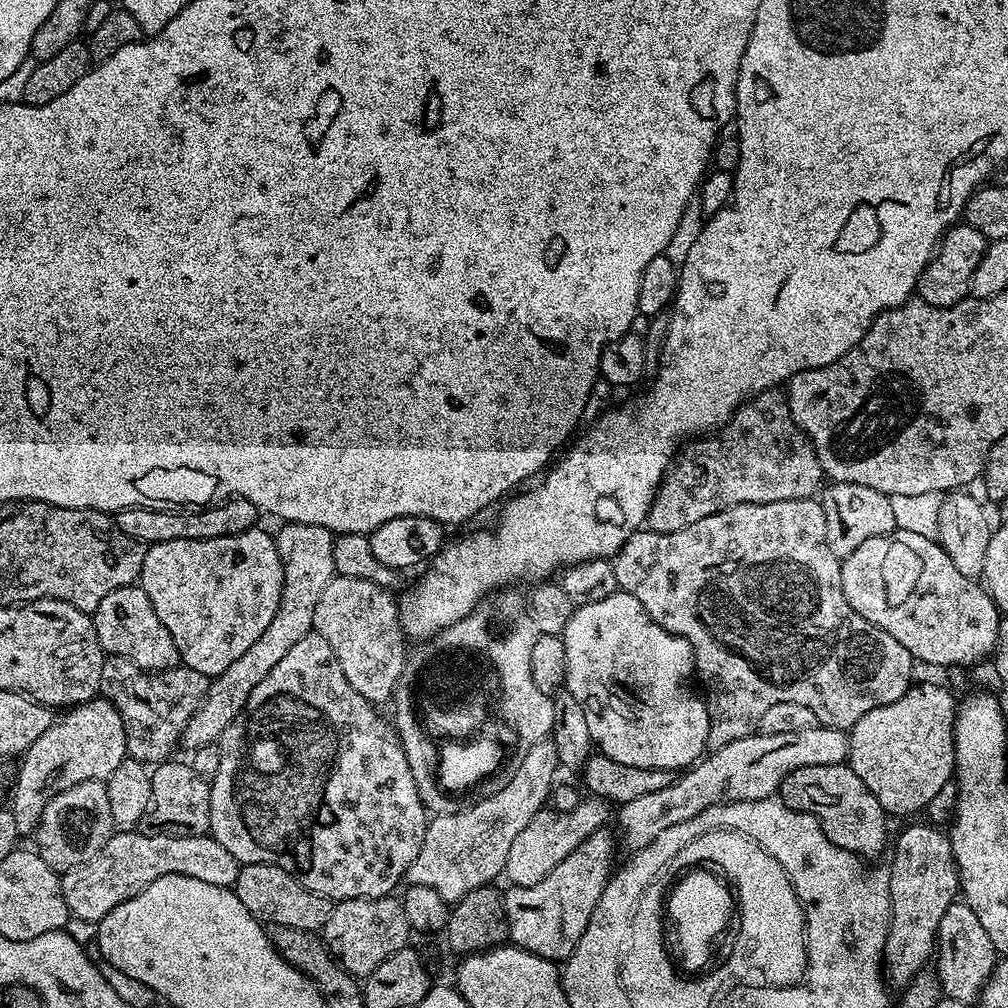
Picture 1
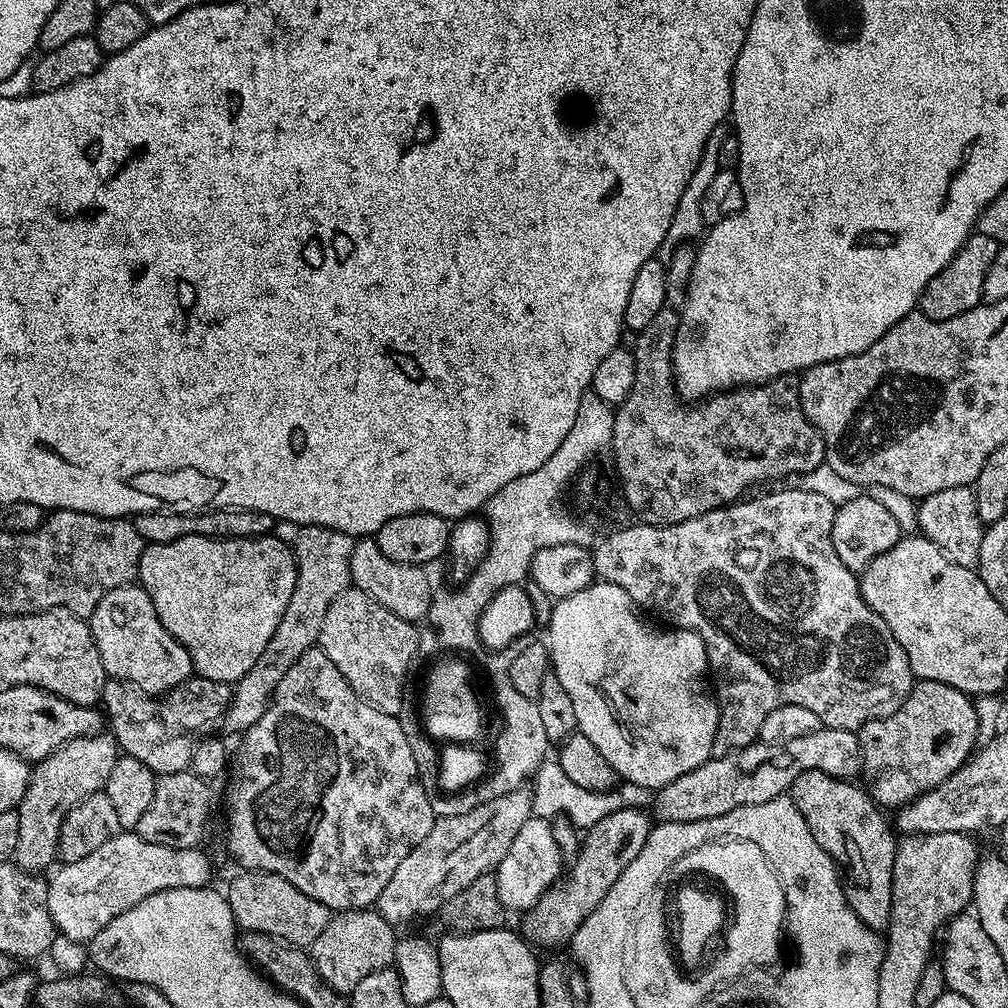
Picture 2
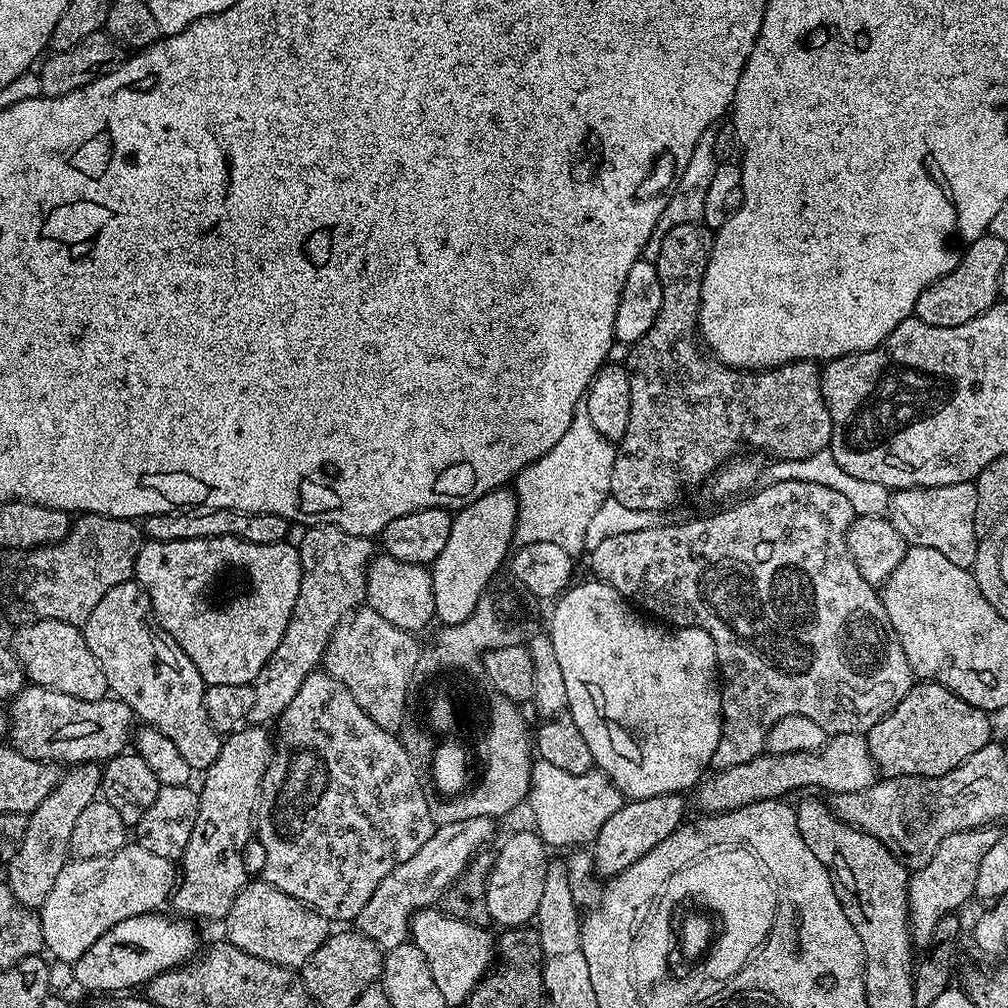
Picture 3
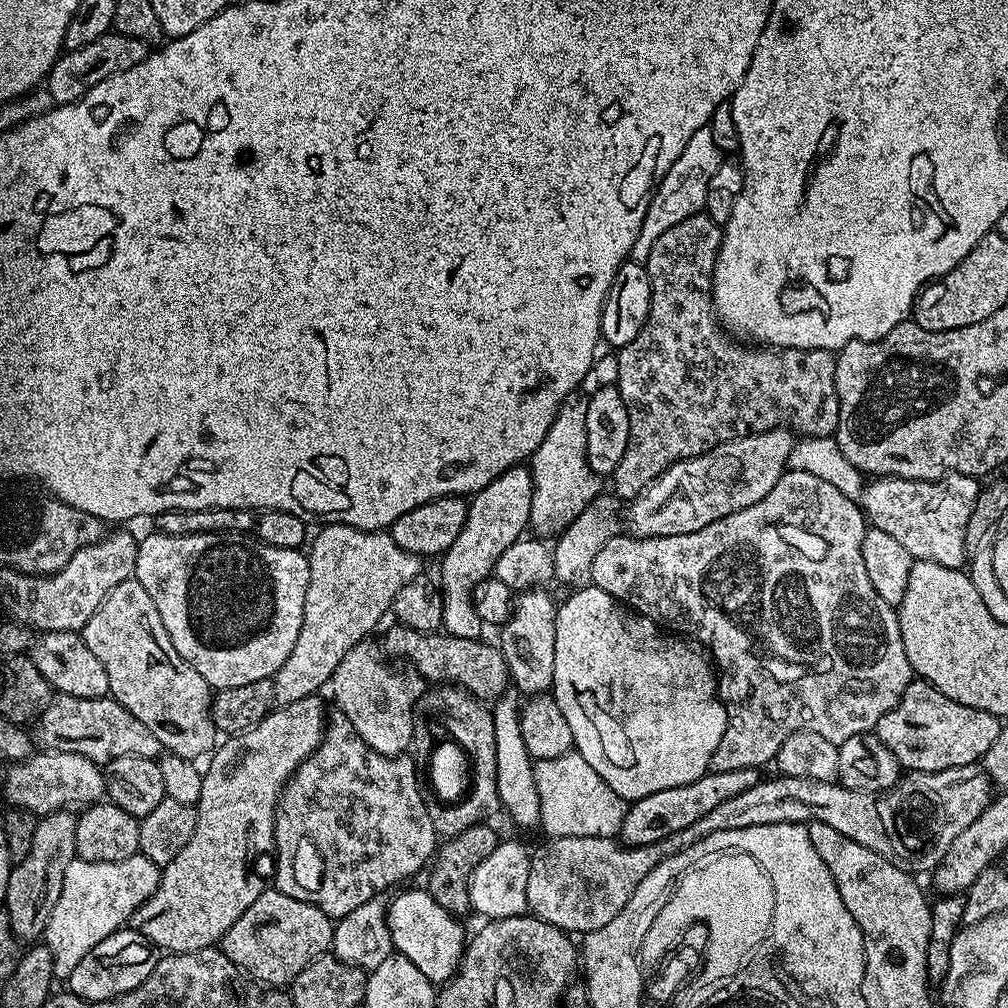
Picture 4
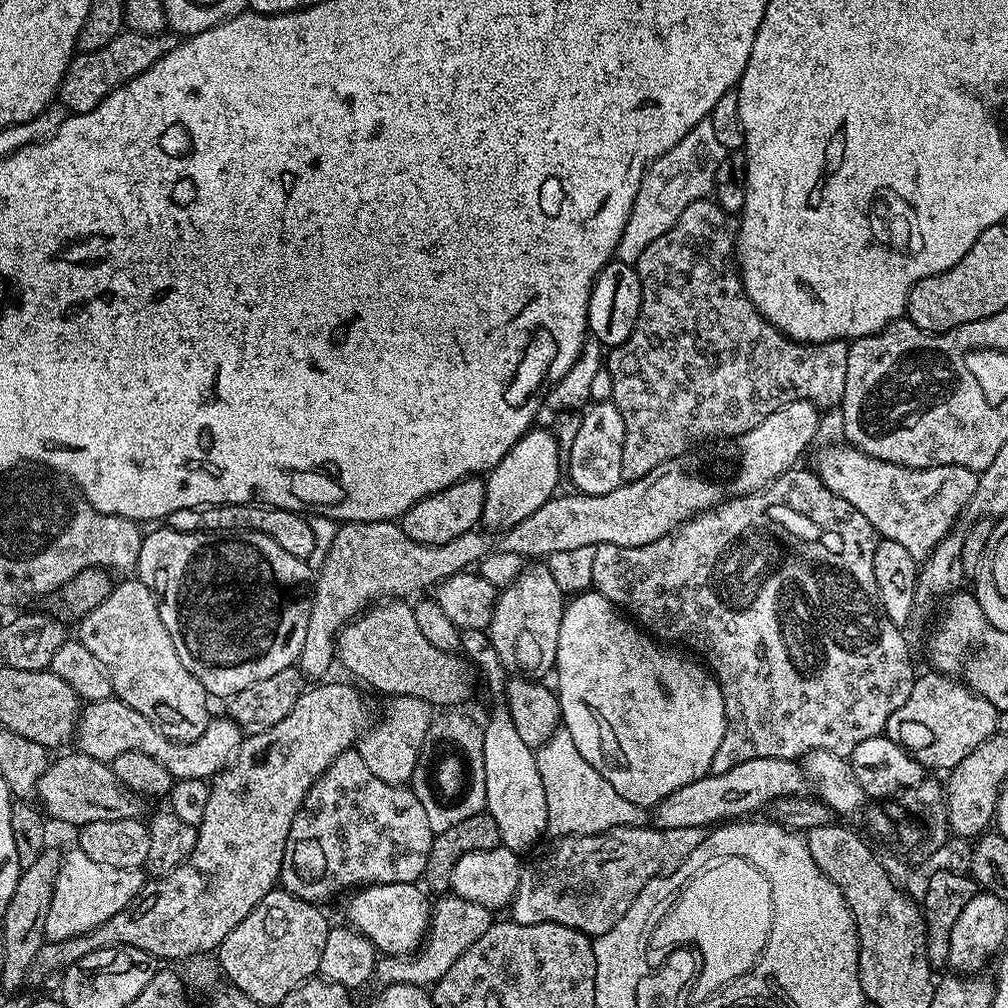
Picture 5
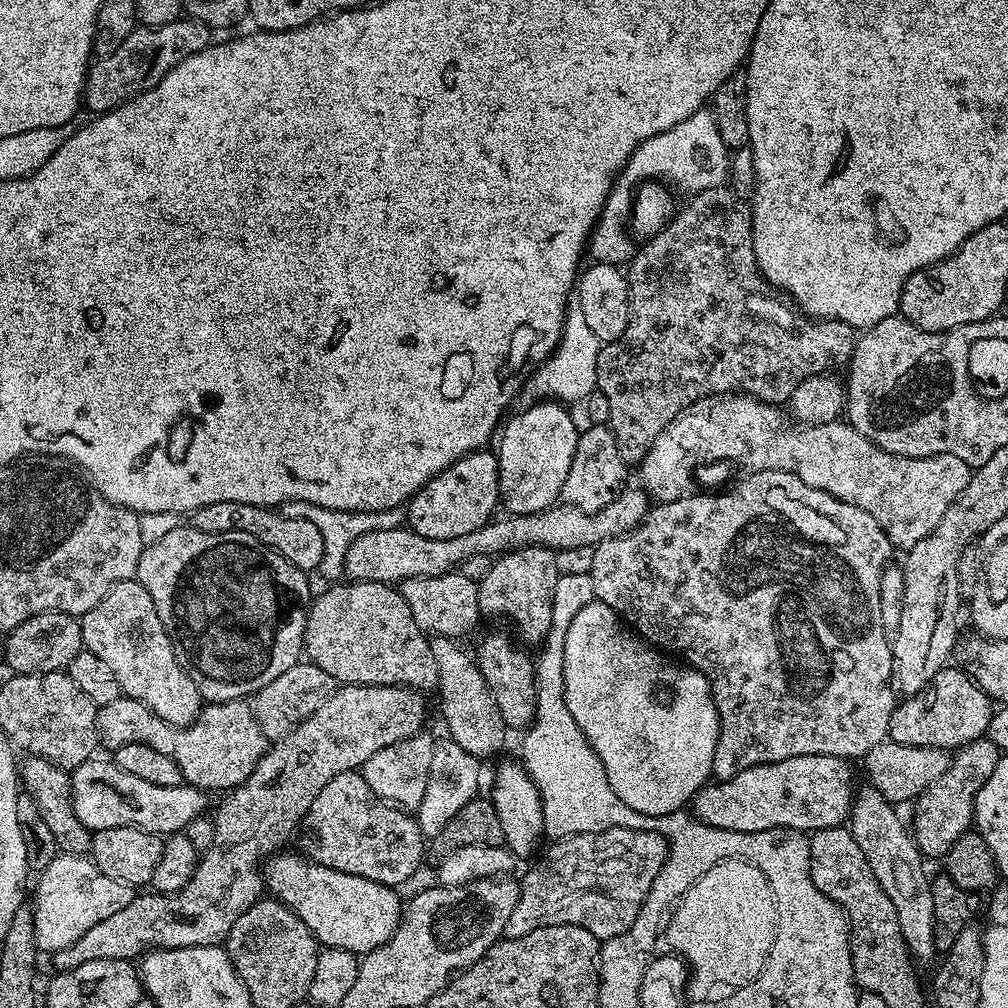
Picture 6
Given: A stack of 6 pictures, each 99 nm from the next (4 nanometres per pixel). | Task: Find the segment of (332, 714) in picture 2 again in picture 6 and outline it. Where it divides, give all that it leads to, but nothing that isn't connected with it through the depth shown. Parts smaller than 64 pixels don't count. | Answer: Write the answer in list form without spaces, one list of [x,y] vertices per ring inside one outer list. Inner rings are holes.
[[[356,770],[338,774],[322,786],[302,821],[303,832],[301,849],[311,863],[389,886],[406,883],[419,870],[424,852],[426,856],[426,838],[415,815],[379,800],[366,786],[364,775]]]

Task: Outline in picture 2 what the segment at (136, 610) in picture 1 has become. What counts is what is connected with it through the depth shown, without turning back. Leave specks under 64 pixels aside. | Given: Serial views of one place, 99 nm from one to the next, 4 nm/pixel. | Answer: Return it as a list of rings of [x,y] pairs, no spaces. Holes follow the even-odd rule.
[[[135,583],[110,590],[110,594],[98,602],[90,627],[105,673],[132,684],[141,692],[167,694],[193,675],[190,654],[169,634],[166,626],[162,626],[150,594]]]

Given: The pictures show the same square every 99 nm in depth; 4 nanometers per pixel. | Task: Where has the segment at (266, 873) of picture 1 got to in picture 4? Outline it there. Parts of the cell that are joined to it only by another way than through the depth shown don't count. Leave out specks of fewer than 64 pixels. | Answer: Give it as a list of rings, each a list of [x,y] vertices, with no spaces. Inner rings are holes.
[[[265,890],[250,902],[250,910],[226,930],[222,951],[245,977],[265,986],[288,986],[310,962],[325,955],[332,947],[333,917],[318,906],[290,898],[275,890]]]

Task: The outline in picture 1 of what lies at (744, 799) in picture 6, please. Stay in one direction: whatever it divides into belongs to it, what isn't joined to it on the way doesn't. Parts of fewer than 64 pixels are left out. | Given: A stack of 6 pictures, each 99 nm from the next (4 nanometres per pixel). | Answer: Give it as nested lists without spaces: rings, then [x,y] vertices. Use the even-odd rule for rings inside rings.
[[[605,826],[594,830],[594,834],[574,846],[542,882],[521,888],[512,886],[509,892],[503,893],[508,935],[515,947],[553,962],[567,960],[574,946],[578,946],[578,938],[582,938],[582,930],[586,930],[586,922],[590,922],[590,914],[594,914],[594,906],[598,906],[602,890],[606,890],[614,871],[612,855],[616,844],[618,848],[618,840],[610,829]]]

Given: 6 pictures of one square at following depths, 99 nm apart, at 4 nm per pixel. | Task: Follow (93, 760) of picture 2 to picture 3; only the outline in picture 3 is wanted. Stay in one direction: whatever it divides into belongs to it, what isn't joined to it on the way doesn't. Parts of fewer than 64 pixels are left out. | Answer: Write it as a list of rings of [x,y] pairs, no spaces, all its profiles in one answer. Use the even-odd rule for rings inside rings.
[[[87,762],[69,767],[61,775],[60,781],[42,798],[42,802],[32,812],[27,813],[28,825],[22,842],[15,849],[12,861],[8,864],[6,886],[11,889],[14,898],[27,908],[36,910],[46,902],[46,894],[54,887],[62,866],[70,859],[70,833],[78,822],[78,814],[86,810],[100,792],[101,765]],[[68,771],[68,772],[67,772]]]

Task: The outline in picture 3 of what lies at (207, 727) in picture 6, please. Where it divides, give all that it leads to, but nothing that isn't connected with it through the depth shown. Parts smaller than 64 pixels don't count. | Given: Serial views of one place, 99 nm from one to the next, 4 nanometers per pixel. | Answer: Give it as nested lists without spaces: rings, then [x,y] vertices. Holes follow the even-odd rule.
[[[25,686],[22,691],[12,697],[10,707],[12,707],[12,709],[8,708],[6,712],[10,721],[7,739],[10,741],[11,747],[22,753],[26,758],[34,758],[35,760],[43,760],[45,762],[61,762],[60,760],[65,760],[65,765],[68,766],[85,764],[87,762],[107,762],[111,760],[113,756],[117,756],[118,753],[125,751],[134,736],[134,723],[132,724],[132,716],[134,716],[133,709],[115,698],[83,700],[82,698],[74,698],[70,694],[62,694],[58,690],[50,690],[49,688],[41,688],[39,686]]]

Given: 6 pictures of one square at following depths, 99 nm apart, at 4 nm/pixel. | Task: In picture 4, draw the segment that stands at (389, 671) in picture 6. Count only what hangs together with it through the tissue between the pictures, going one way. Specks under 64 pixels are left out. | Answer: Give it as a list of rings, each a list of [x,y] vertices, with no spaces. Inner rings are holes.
[[[399,622],[393,625],[382,639],[383,651],[389,657],[401,656],[402,659],[409,660],[416,667],[418,675],[432,680],[428,682],[447,682],[485,702],[495,702],[510,687],[506,658],[495,643],[487,644],[487,639],[484,638],[471,640],[447,634],[419,632],[405,628]]]

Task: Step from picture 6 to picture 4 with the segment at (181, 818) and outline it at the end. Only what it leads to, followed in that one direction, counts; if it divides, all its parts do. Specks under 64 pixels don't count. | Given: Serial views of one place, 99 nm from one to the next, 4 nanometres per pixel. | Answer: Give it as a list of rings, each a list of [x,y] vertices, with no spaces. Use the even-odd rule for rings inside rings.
[[[40,750],[27,760],[15,761],[9,768],[12,769],[4,784],[4,796],[9,800],[7,803],[11,807],[34,812],[37,817],[65,810],[83,810],[101,803],[106,796],[101,765],[82,754]]]

